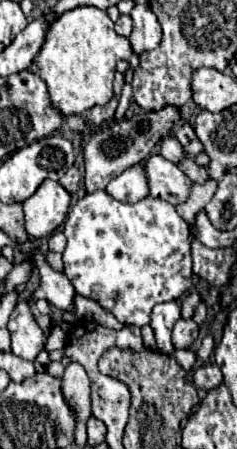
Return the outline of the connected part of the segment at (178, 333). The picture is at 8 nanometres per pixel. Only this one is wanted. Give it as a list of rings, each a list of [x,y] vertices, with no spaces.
[[[177,320],[173,328],[173,344],[175,348],[189,348],[199,334],[199,326],[193,320]]]

